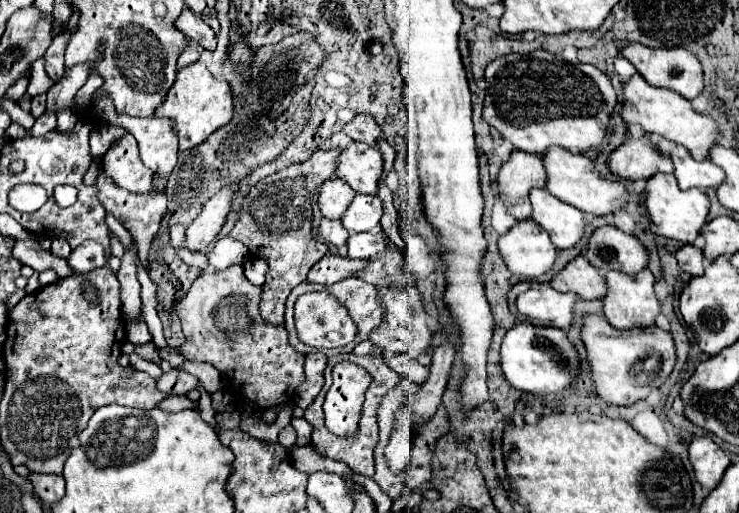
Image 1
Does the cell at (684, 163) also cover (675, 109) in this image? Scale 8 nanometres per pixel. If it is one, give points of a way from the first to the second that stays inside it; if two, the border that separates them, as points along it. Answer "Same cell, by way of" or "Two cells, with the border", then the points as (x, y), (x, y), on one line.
Two cells, with the border (653, 137), (661, 136), (669, 141), (674, 141), (676, 144), (683, 145), (697, 161), (710, 160)

